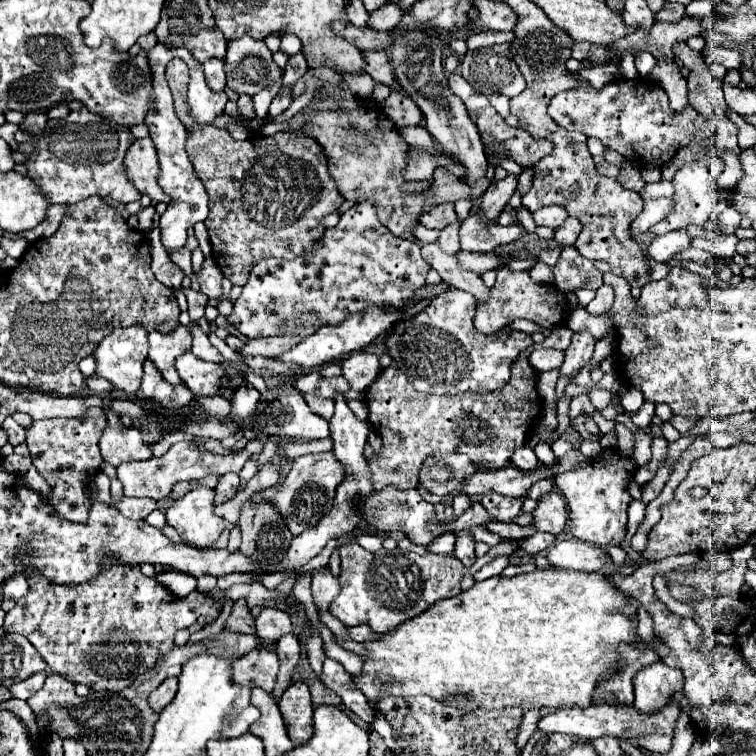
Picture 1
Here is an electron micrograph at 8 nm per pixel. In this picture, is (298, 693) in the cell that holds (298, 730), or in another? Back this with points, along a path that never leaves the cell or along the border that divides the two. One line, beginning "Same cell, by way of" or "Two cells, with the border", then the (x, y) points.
Same cell, by way of (289, 714)

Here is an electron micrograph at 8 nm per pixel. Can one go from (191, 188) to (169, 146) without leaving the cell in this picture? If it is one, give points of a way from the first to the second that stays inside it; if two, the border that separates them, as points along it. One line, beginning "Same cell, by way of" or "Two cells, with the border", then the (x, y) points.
Same cell, by way of (182, 156)

